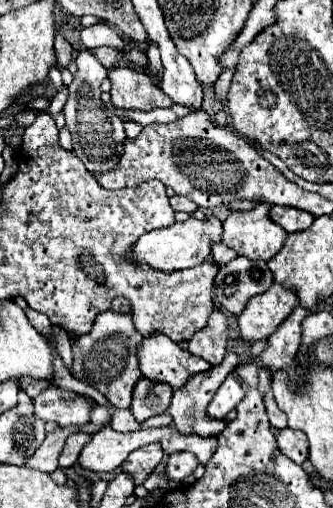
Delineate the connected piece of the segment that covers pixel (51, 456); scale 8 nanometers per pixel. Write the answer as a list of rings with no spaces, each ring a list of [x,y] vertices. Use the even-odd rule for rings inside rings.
[[[85,423],[83,427],[67,427],[67,429],[59,429],[57,433],[47,433],[43,445],[29,459],[25,459],[25,465],[29,469],[39,469],[39,471],[45,471],[45,473],[55,471],[59,467],[59,455],[61,455],[63,443],[69,437],[69,433],[75,433],[75,431],[97,433],[99,429],[101,429],[101,425]]]

